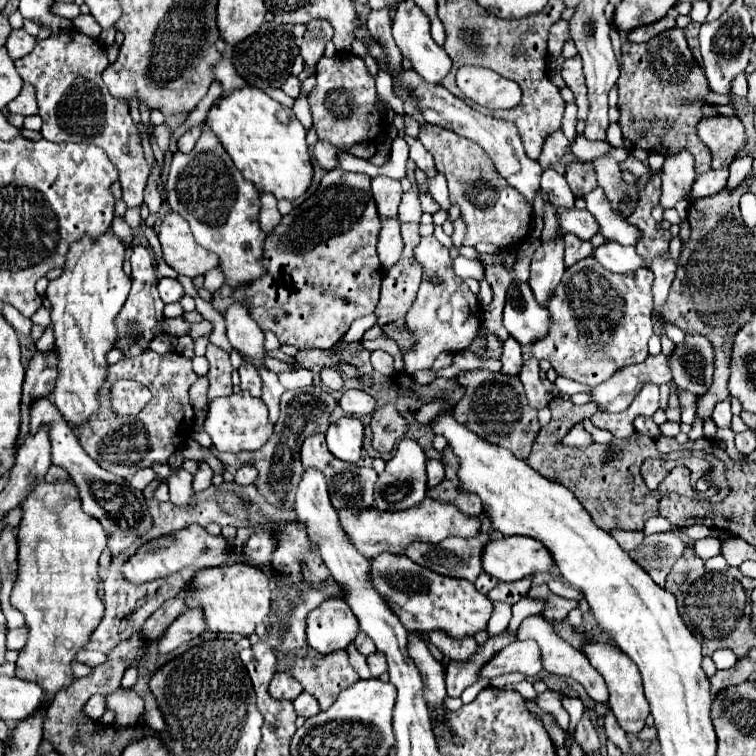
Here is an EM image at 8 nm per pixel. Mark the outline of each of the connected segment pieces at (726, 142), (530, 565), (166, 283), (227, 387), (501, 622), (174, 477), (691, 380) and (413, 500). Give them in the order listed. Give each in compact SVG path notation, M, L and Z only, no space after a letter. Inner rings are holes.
M712 115L698 123L698 135L712 153L712 167L730 163L732 155L744 145L746 133L738 117Z
M500 537L488 541L482 555L482 569L498 581L518 581L544 573L554 565L544 545L530 537Z
M162 277L158 281L158 291L160 291L160 297L162 297L164 303L176 303L176 301L180 301L184 297L184 289L178 283L178 279Z
M208 343L206 349L206 359L210 361L210 371L208 371L208 405L212 399L222 397L222 395L232 395L232 365L230 365L230 355L222 351L220 347Z
M494 601L492 605L494 605L494 613L492 613L492 619L488 621L488 635L490 637L504 633L508 623L510 623L510 619L512 619L512 611L510 611L508 603Z
M170 465L170 469L172 469L172 475L166 479L166 483L170 487L170 501L176 505L186 505L194 497L192 475L182 467Z
M688 331L684 343L678 343L668 355L668 365L678 389L688 389L696 397L704 395L712 385L714 351L712 343L696 331Z
M404 437L398 443L396 455L386 463L386 471L376 481L376 507L378 511L404 511L420 505L426 489L426 455L422 455L422 447L414 439ZM390 485L406 487L406 497L398 503L388 503L382 497L382 489Z

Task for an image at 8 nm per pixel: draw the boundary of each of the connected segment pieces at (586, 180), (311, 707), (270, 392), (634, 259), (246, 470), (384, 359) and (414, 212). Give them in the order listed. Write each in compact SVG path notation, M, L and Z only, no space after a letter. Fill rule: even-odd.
M572 161L566 167L566 181L568 181L570 189L576 193L576 197L596 189L596 185L598 185L592 163L580 163L580 161Z
M302 693L302 695L298 695L298 697L294 699L294 709L296 709L298 715L302 715L302 717L306 717L306 719L312 717L312 715L316 715L316 713L320 711L316 699L314 699L310 693Z
M270 369L260 371L260 377L262 377L262 401L270 411L270 423L276 423L280 415L280 395L284 393L284 387L280 385L278 375Z
M614 241L598 247L594 251L594 257L596 257L596 261L600 261L600 265L604 269L614 271L614 273L628 273L628 271L648 267L648 263L644 263L644 259L640 259L640 255L636 253L636 249L632 245L620 245Z
M244 465L236 471L236 483L238 485L252 485L256 481L256 469L250 465Z
M372 351L372 367L382 375L392 375L394 359L386 351Z
M412 185L410 191L404 193L400 209L398 209L398 221L400 223L410 223L410 221L420 221L422 215L422 207L420 207L420 199L418 199L418 189L416 185Z

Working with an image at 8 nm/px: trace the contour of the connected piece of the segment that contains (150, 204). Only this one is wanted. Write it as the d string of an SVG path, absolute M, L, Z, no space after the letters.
M158 161L152 165L150 169L150 177L148 177L148 185L144 191L144 205L150 209L150 213L160 213L162 211L162 199L158 193L158 181L160 181L160 165Z

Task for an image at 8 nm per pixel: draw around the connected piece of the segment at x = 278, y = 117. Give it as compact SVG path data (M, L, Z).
M246 87L222 95L216 107L208 111L206 125L220 137L244 179L252 181L260 193L272 193L276 199L294 201L308 191L314 169L306 145L306 129L292 109L270 99L262 89Z

